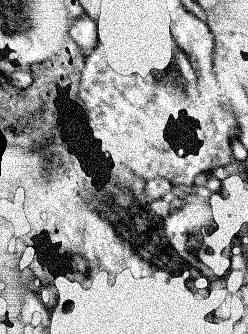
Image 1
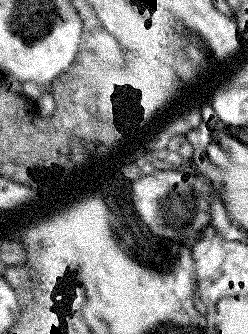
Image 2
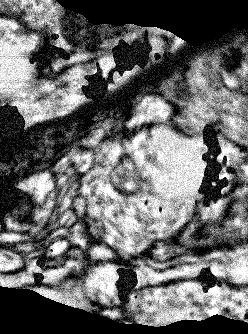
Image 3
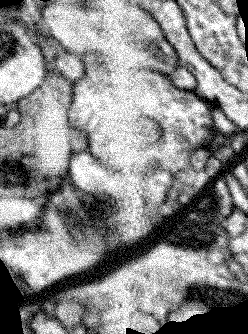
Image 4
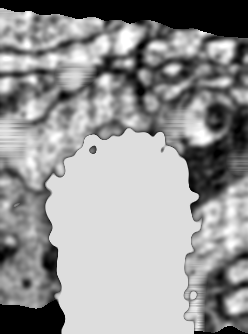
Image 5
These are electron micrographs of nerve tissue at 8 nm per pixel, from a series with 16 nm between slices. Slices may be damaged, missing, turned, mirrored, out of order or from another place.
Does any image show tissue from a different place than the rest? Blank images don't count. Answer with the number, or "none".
none

